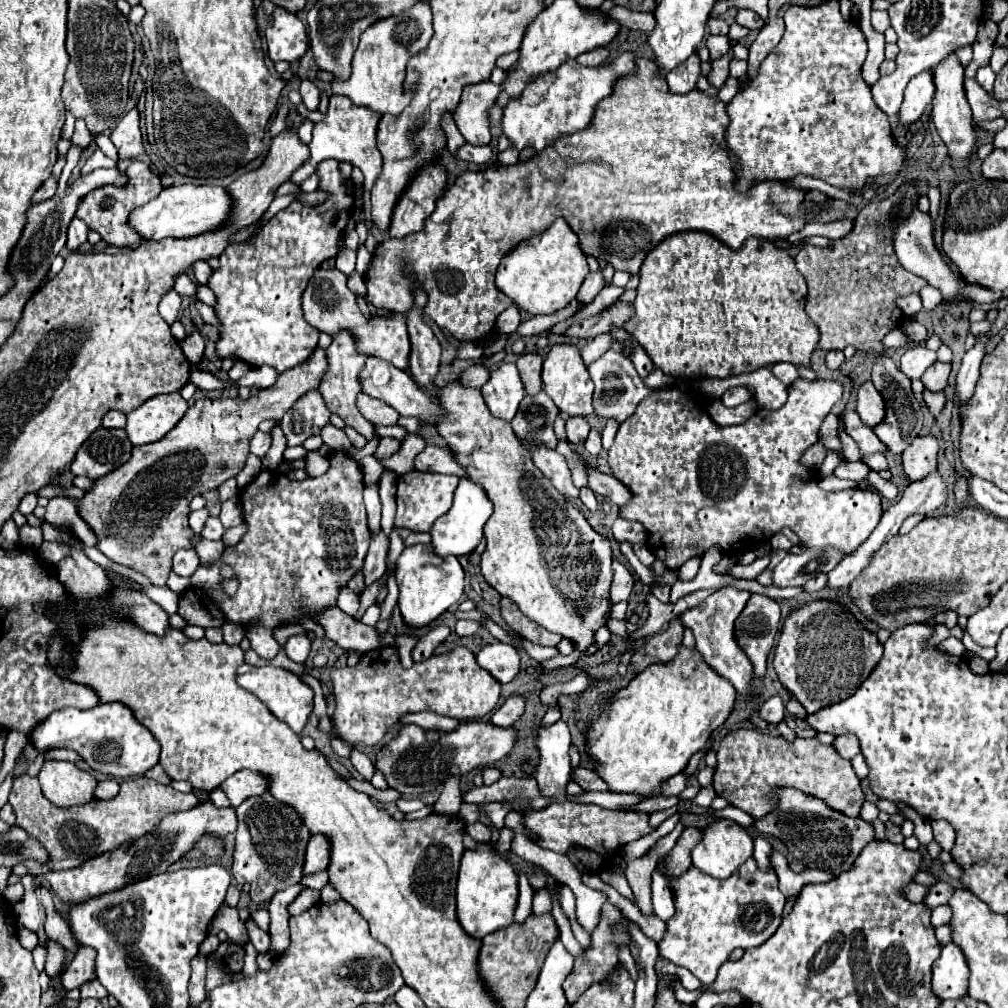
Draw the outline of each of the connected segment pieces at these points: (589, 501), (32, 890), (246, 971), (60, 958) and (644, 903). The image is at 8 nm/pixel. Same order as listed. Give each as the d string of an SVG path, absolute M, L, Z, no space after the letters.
M583 487L580 489L580 499L583 504L590 511L595 511L598 508L598 502L595 493L589 487Z
M24 874L20 878L26 894L24 898L14 904L14 914L16 914L16 920L20 924L24 924L28 930L36 932L44 920L42 920L42 914L40 914L40 902L38 902L38 896L36 896L36 876L34 874Z
M248 944L246 948L246 956L244 956L244 968L242 968L242 974L244 976L254 976L258 972L258 964L256 964L256 950L252 950L252 944Z
M48 942L48 958L46 958L46 974L56 980L62 972L62 962L64 962L64 950L58 942Z
M638 858L634 862L630 862L628 866L628 884L632 888L634 894L634 904L638 906L638 910L644 916L652 916L652 892L650 892L650 884L652 884L652 870L656 868L656 864L652 862L652 858Z

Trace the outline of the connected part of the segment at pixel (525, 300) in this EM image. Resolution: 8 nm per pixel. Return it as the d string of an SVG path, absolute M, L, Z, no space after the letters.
M558 218L544 234L522 242L502 258L496 272L496 286L510 296L520 310L530 314L552 314L578 294L588 272L586 256L580 250L576 234L564 218Z

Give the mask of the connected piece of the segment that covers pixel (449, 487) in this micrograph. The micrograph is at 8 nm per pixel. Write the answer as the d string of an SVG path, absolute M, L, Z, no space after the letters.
M412 470L404 476L398 478L398 492L396 492L396 526L410 528L414 532L430 532L432 524L450 510L452 506L452 494L458 486L456 476L446 476L446 474L434 474L434 472L420 472Z

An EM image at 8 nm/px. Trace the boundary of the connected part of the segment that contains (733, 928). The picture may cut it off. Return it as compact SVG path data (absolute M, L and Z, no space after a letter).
M754 858L744 862L736 874L726 880L712 878L694 866L672 882L676 914L666 922L668 930L658 942L660 954L688 968L704 986L712 986L720 964L724 964L734 948L756 948L764 944L780 926L780 914L786 898L778 890L774 872L760 872Z

